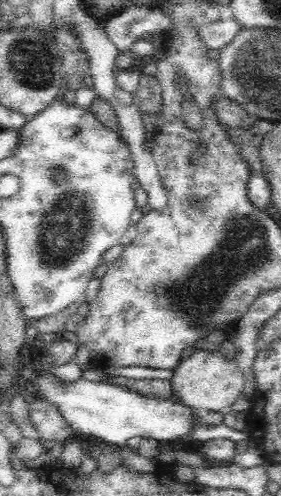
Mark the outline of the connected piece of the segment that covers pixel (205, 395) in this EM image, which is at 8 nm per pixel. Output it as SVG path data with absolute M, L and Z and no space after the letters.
M199 347L173 369L170 380L174 395L188 407L197 409L200 413L224 413L243 392L244 376L238 370L235 358L224 358L218 350L211 352Z

